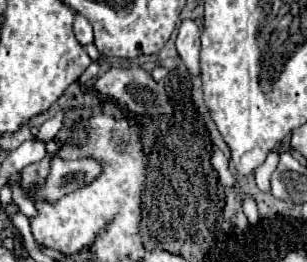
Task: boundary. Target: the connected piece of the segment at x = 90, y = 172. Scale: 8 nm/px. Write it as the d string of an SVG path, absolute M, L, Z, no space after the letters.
M55 157L51 161L51 173L47 177L47 183L37 187L35 191L27 193L27 199L43 197L49 203L55 203L59 197L75 191L81 185L91 183L101 173L101 165L95 159L79 159L79 161L65 161Z

